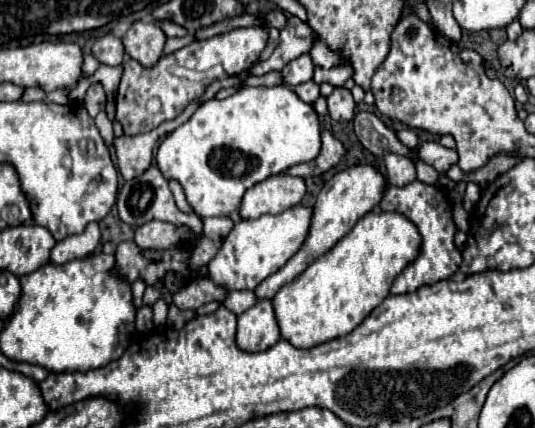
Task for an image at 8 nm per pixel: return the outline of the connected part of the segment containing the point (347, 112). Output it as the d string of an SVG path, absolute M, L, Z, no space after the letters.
M335 88L333 94L327 98L327 106L329 106L329 116L333 120L351 120L355 116L355 100L351 96L351 92L347 88Z

